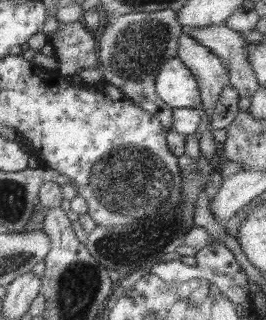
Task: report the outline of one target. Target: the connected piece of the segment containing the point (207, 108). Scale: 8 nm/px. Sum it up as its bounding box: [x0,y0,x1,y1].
[177,28,229,124]

